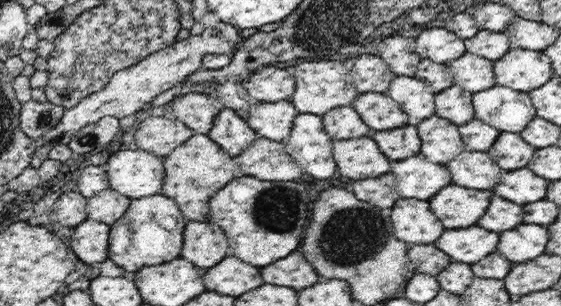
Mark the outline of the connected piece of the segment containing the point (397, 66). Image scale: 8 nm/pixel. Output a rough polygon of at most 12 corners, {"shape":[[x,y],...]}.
{"shape":[[394,35],[377,55],[395,76],[415,77],[422,59],[412,38]]}

